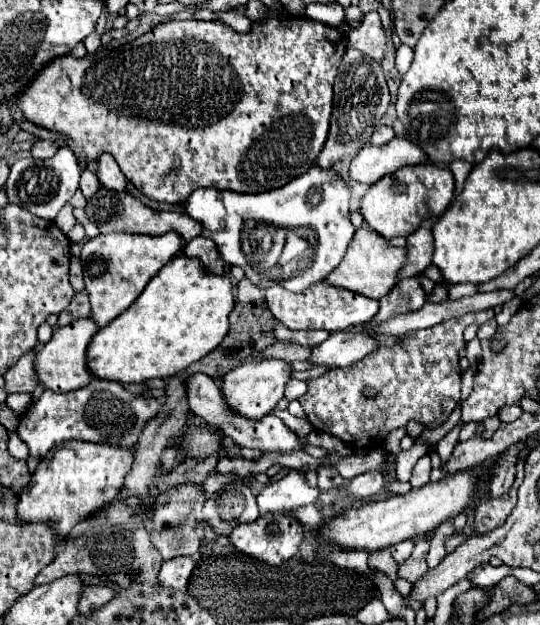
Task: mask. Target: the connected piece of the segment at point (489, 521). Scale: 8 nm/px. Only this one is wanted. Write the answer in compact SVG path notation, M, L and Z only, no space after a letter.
M523 460L517 462L517 476L507 494L499 498L491 498L491 496L479 498L479 506L475 510L475 522L473 522L473 528L477 534L495 530L497 526L501 526L501 522L505 522L505 518L517 504L517 488L521 486L521 482L523 482Z

